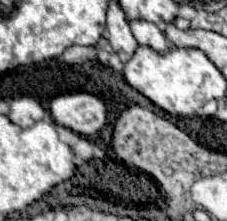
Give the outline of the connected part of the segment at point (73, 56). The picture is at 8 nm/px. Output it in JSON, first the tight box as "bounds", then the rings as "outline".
{"bounds":[62,45,98,65],"outline":[[[72,45],[62,53],[62,59],[66,63],[74,63],[74,65],[82,65],[86,61],[96,61],[96,53],[98,47],[90,45],[90,47],[82,47],[82,45]]]}

